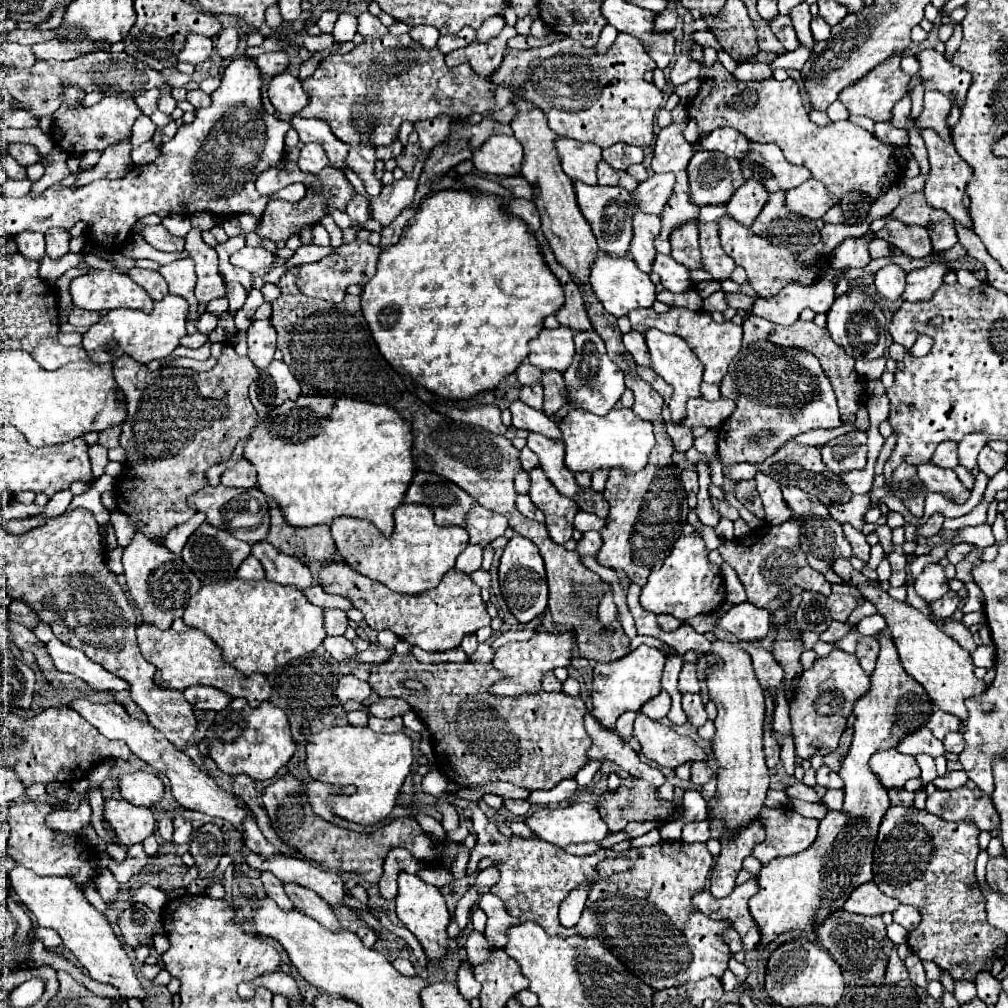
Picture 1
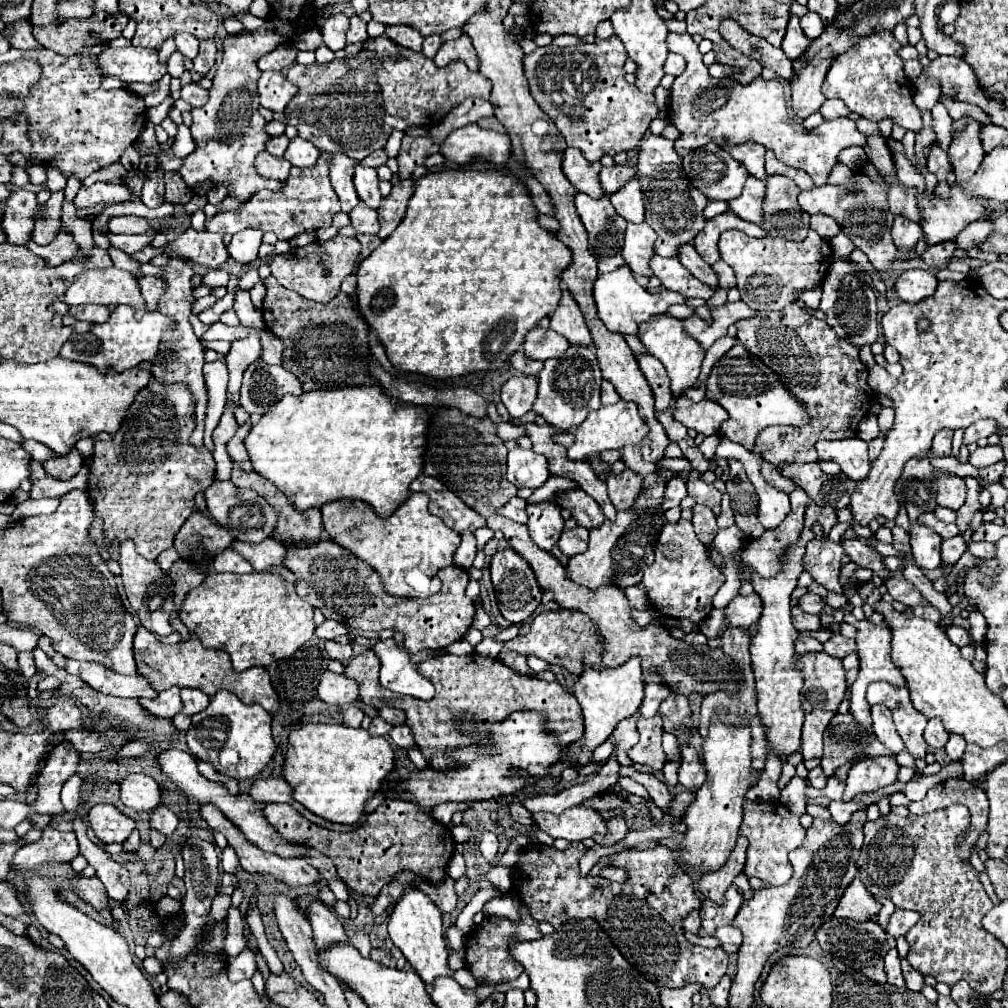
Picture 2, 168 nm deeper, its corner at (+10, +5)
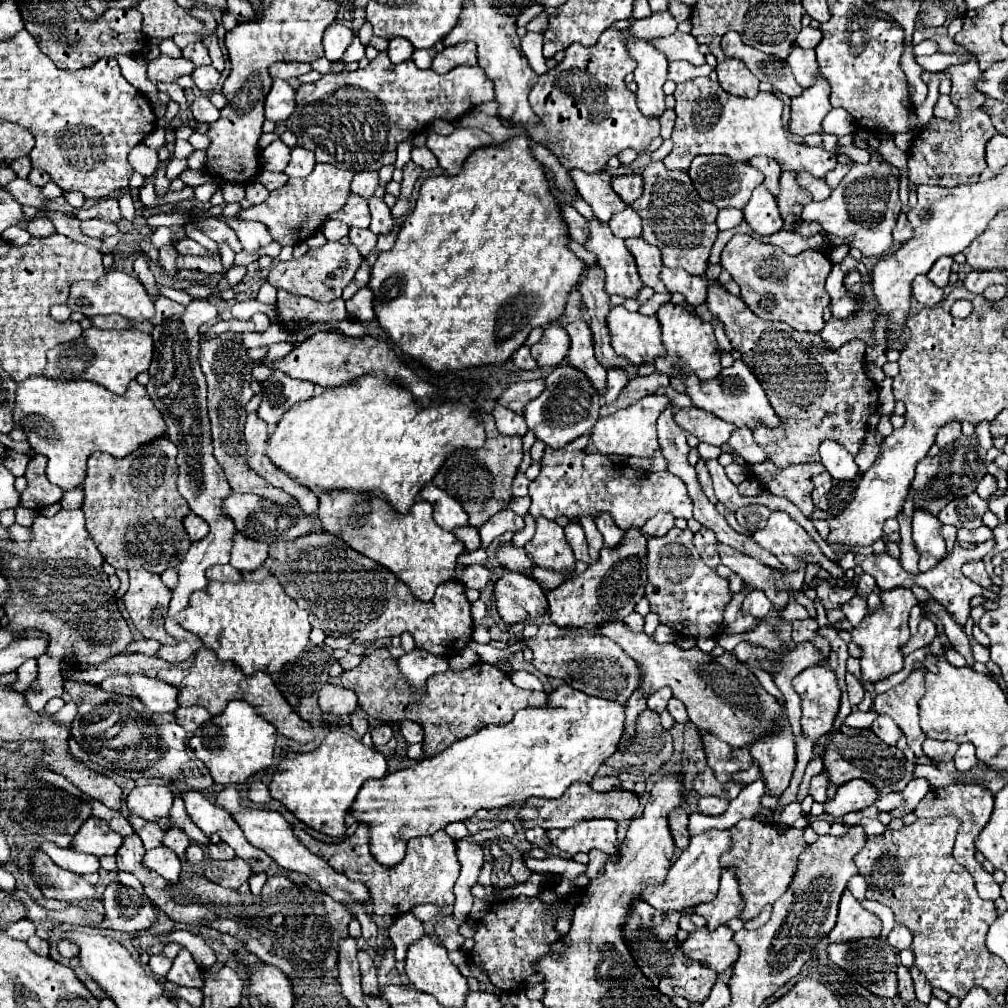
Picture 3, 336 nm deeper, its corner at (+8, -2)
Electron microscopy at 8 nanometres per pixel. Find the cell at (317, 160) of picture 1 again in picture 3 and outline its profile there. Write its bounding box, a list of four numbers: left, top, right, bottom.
[284,145,316,177]

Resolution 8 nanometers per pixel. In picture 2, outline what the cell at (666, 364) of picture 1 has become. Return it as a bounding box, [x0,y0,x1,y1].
[638,314,706,396]

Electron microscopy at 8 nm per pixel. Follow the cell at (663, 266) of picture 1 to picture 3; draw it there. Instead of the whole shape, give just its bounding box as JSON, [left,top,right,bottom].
[660,267,708,305]

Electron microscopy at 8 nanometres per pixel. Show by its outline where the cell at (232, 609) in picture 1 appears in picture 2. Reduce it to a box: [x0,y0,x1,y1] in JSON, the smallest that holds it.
[180,574,314,672]

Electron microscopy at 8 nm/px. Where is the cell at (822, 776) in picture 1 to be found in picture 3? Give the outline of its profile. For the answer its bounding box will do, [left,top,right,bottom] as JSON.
[810,773,828,803]

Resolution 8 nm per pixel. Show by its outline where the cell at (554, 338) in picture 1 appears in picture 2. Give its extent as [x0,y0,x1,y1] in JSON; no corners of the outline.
[522,326,570,362]

